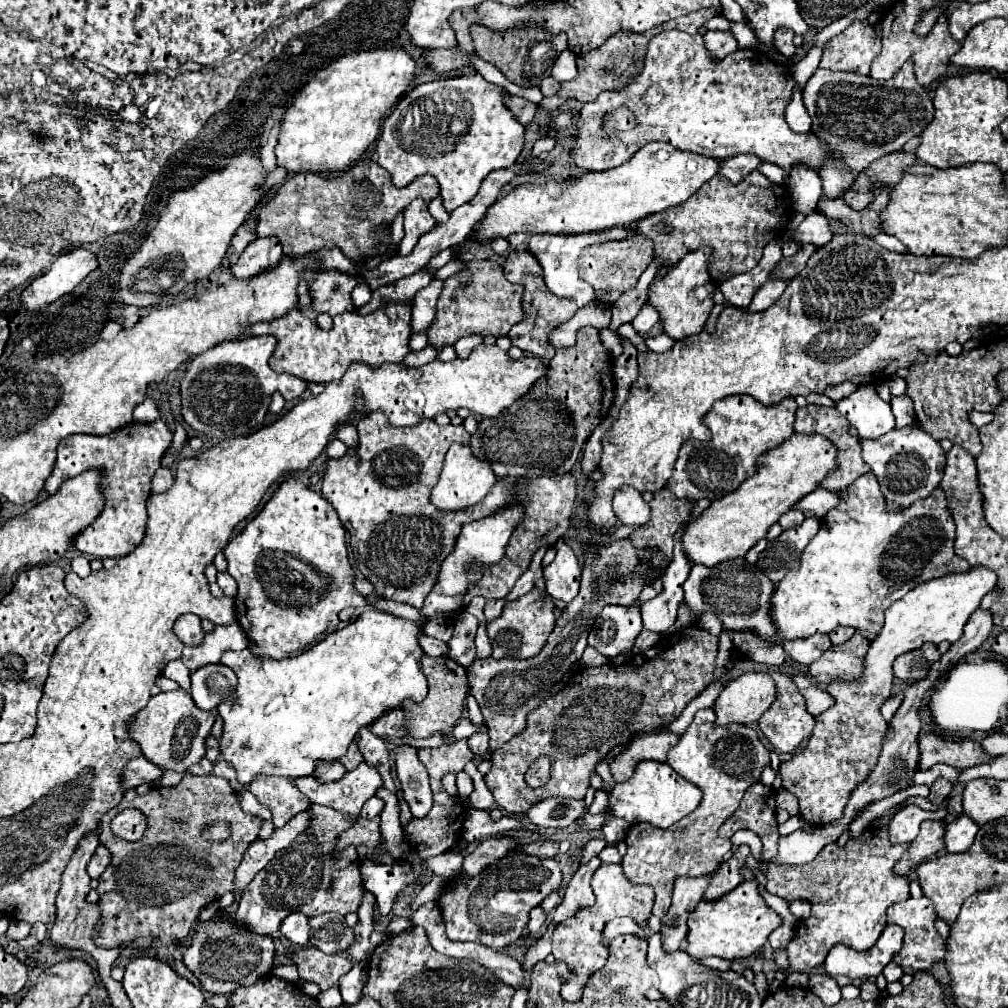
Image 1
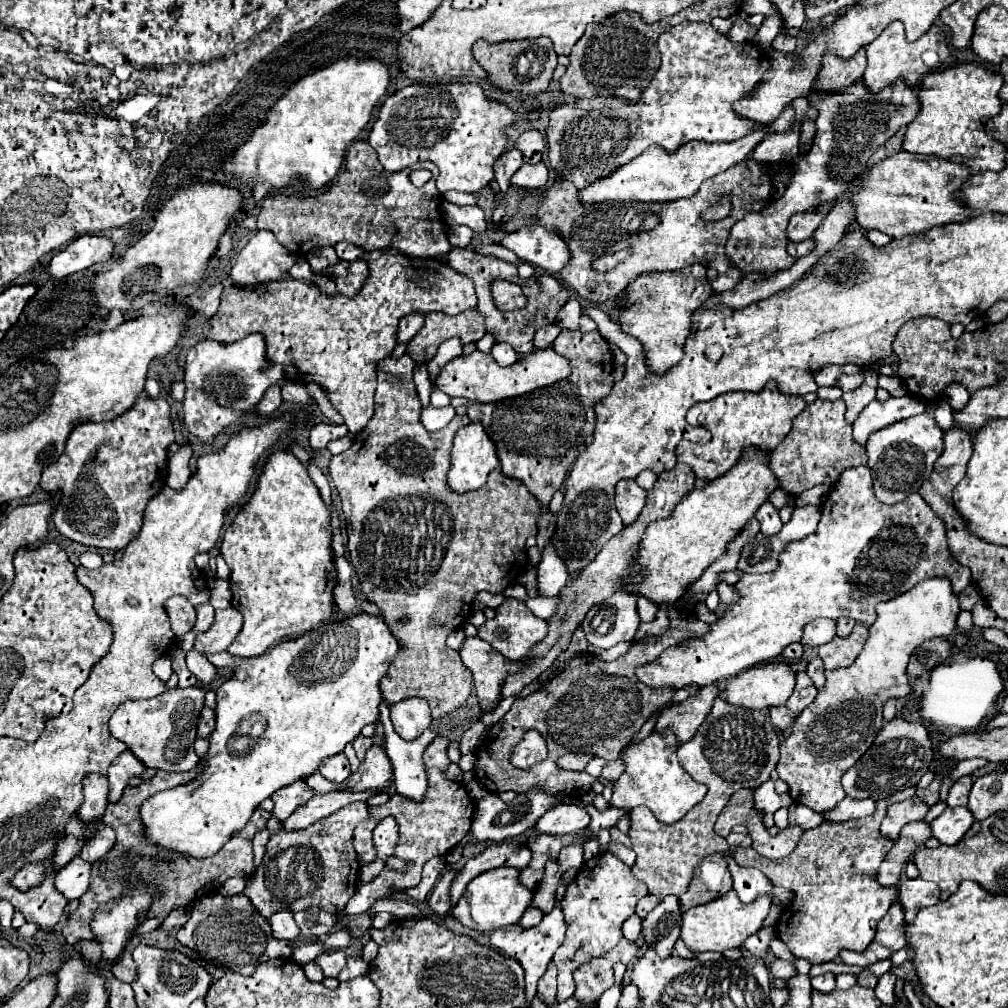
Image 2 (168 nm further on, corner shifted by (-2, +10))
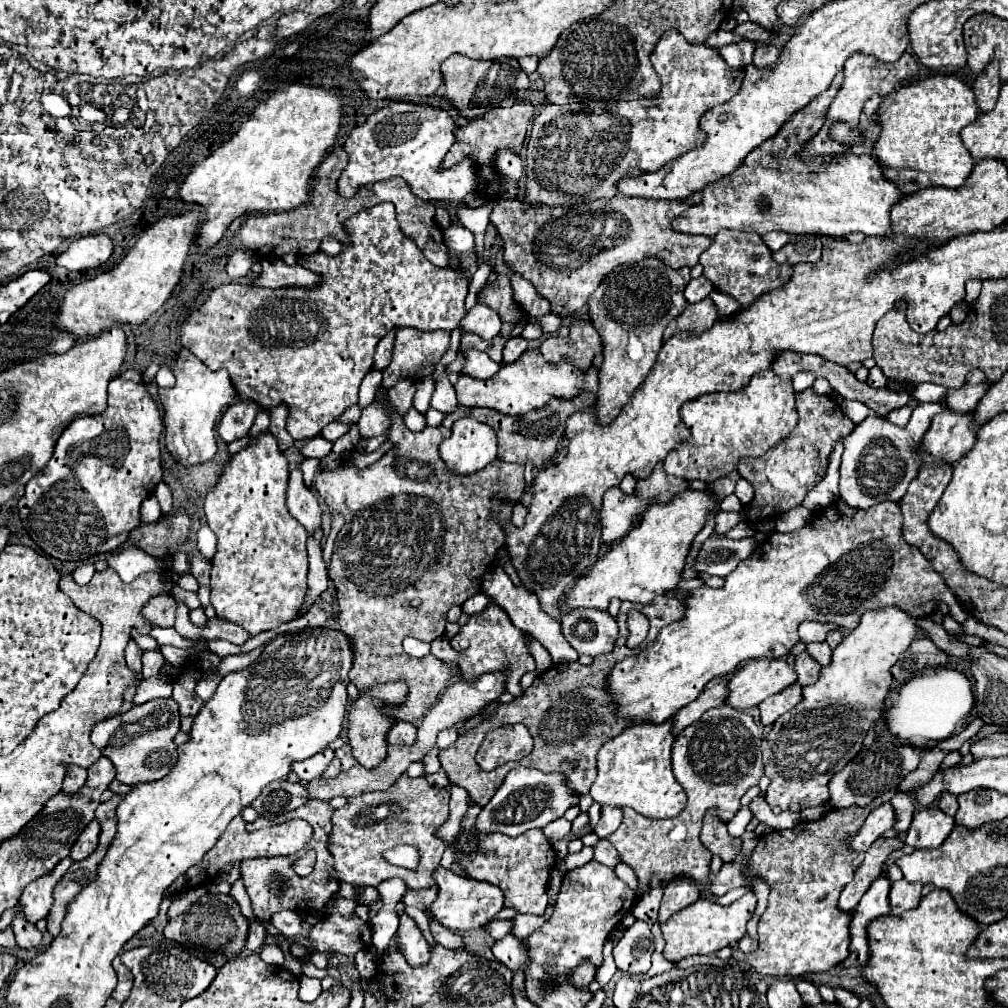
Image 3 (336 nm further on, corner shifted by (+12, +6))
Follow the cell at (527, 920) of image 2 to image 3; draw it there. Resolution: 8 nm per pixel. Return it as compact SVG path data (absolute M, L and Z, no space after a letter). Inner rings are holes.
M494 921L494 923L488 923L484 929L494 937L494 939L502 939L506 937L510 931L512 931L512 921Z

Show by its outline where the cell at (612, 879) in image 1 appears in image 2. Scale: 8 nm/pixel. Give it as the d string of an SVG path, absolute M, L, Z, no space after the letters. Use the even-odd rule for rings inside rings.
M600 853L586 861L574 881L568 887L568 893L562 901L562 913L566 921L566 937L554 955L554 965L558 969L558 991L556 999L562 1003L574 995L572 973L592 957L602 957L606 951L618 945L622 939L622 923L634 915L636 903L648 895L644 883L640 883L628 865L624 865L616 855Z

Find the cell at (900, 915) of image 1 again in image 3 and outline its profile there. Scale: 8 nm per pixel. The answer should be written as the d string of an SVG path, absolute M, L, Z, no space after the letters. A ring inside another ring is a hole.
M906 879L892 883L890 889L890 907L893 915L901 915L908 909L914 909L920 903L920 893L922 885L920 883L910 883Z

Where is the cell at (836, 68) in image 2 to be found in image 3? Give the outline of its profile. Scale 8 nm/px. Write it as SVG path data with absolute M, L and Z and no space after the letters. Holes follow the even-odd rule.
M840 71L822 95L812 99L804 109L796 111L778 135L748 153L734 173L710 183L704 189L702 203L678 215L672 227L690 235L716 235L720 229L754 231L760 235L774 229L792 235L812 233L828 237L846 237L850 233L864 233L868 237L890 235L890 211L906 197L906 193L902 193L894 181L886 179L878 159L847 151L838 163L822 165L828 161L826 155L808 161L802 161L798 155L804 141L814 137L822 127L822 121L826 121L828 107L838 93L842 79L844 73ZM760 199L770 201L768 211L758 207Z

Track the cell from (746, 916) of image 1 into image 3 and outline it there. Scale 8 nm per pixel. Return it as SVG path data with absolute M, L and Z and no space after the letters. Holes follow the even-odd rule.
M746 893L744 897L734 901L732 905L718 905L712 899L698 899L690 907L674 913L662 925L662 933L666 939L664 957L668 961L680 961L684 957L710 955L710 953L724 949L726 945L736 945L746 935L746 923L754 915L754 907L756 907L754 893Z

